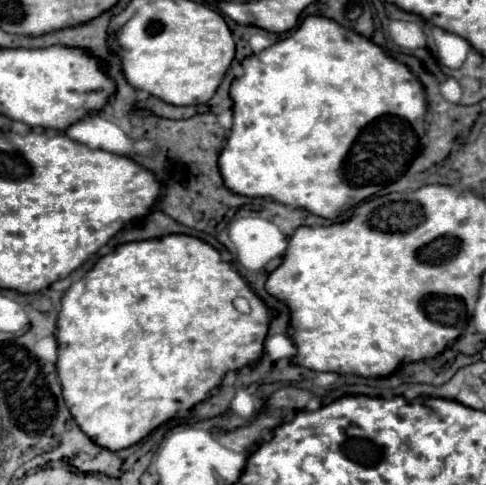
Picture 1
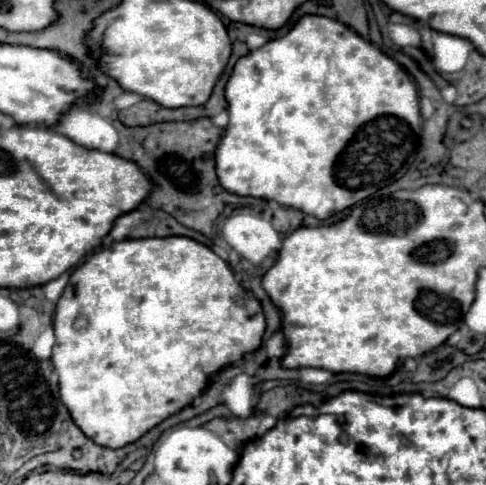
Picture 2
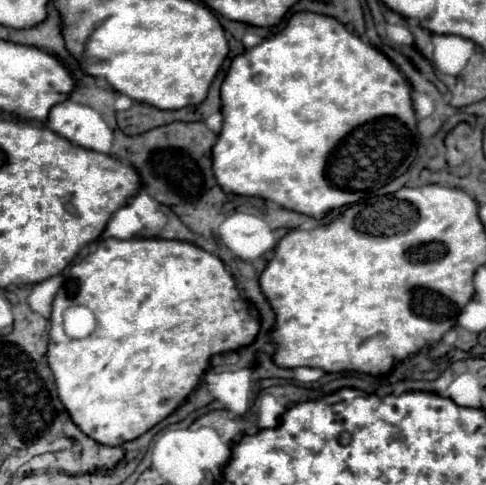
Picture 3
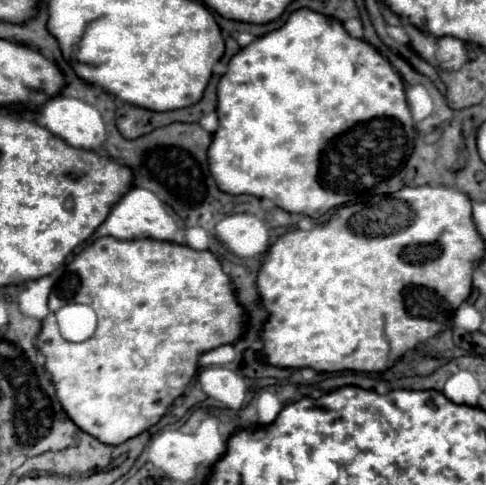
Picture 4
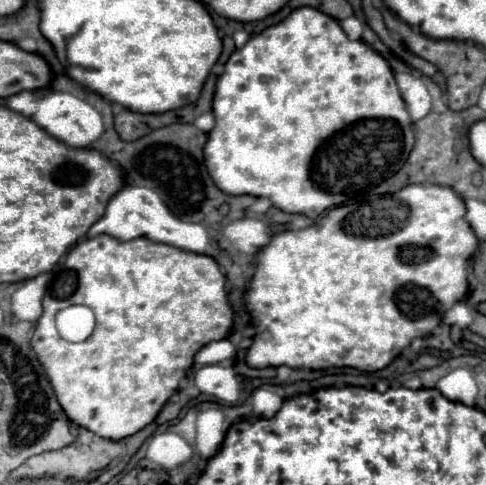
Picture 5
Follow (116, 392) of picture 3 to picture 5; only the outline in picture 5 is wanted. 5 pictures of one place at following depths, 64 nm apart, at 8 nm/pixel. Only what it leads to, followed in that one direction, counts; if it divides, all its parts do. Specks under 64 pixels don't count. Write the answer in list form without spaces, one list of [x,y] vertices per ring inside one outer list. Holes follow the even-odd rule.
[[[104,234],[86,238],[72,248],[66,260],[54,270],[52,284],[44,296],[44,314],[36,322],[32,336],[32,348],[42,366],[46,362],[46,374],[68,418],[108,440],[124,440],[152,424],[162,406],[178,390],[180,380],[192,368],[196,352],[208,342],[230,336],[234,310],[224,284],[226,276],[212,256],[180,250],[148,238],[122,242]],[[72,304],[90,306],[96,314],[92,336],[80,344],[60,338],[54,324],[56,312]]]

